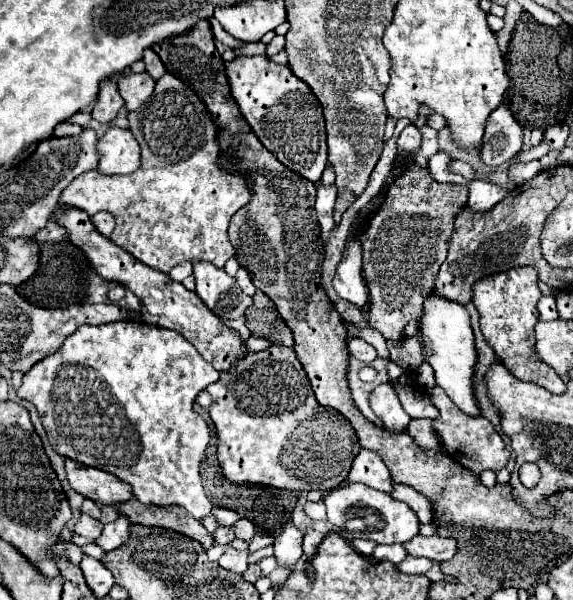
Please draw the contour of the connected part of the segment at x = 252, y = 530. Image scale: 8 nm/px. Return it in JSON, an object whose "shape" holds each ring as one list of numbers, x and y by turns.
{"shape":[[242,518,241,520,238,520,232,526,232,530,237,538,242,539,248,544,251,542,257,531,255,525,250,520,247,520,246,518]]}

